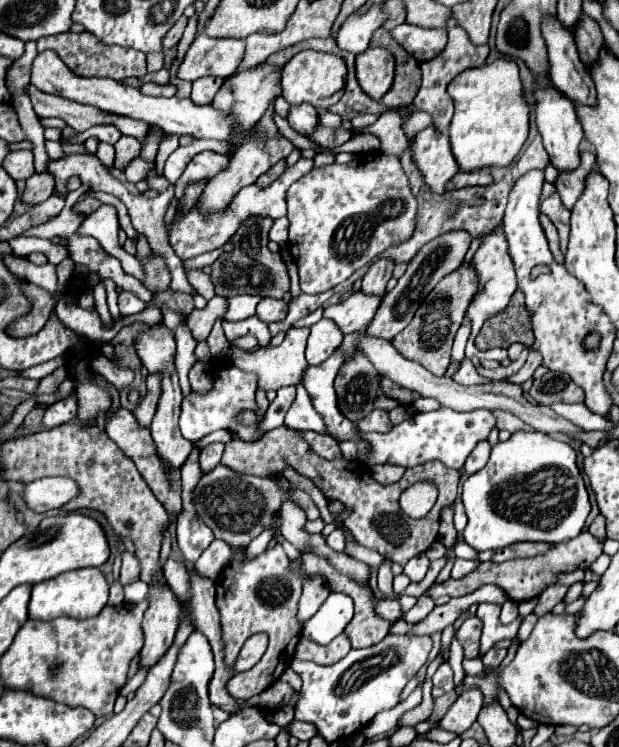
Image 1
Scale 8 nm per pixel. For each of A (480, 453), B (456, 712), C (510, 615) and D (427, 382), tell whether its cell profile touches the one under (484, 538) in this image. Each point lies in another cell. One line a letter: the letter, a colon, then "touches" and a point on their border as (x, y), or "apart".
A: touches (484, 465)
B: apart
C: apart
D: touches (544, 433)

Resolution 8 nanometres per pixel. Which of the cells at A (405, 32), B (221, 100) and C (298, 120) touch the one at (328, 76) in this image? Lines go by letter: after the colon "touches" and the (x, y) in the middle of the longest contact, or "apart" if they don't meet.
A: apart
B: touches (279, 83)
C: touches (306, 103)

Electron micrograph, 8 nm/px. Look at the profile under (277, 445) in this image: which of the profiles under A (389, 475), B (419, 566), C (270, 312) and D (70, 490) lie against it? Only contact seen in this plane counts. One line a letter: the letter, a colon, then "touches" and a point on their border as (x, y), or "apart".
A: touches (386, 484)
B: touches (413, 556)
C: apart
D: apart

